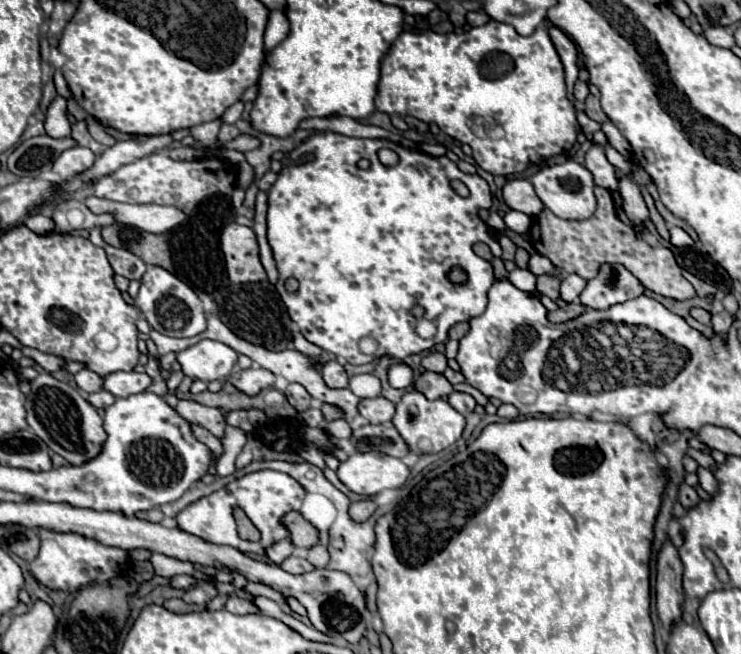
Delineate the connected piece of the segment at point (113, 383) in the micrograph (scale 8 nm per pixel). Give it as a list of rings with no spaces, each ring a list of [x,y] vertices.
[[[111,372],[103,378],[103,388],[107,392],[111,392],[115,398],[127,398],[131,394],[139,394],[143,390],[147,390],[147,386],[151,384],[151,378],[143,372]]]

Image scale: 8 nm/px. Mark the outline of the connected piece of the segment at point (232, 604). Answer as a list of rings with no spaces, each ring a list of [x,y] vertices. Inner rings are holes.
[[[231,596],[225,604],[225,608],[231,612],[231,614],[261,614],[259,608],[255,606],[253,600],[245,598],[245,596]]]

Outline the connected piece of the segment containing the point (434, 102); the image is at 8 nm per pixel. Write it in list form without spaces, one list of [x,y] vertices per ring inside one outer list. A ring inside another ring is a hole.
[[[495,20],[463,34],[401,32],[381,62],[375,108],[387,114],[409,114],[423,122],[435,122],[451,138],[469,144],[473,148],[473,158],[483,170],[503,176],[523,172],[527,164],[565,154],[575,144],[579,134],[575,108],[567,98],[561,60],[547,30],[537,28],[531,36],[521,36],[511,24]],[[473,116],[489,122],[489,126],[499,126],[499,134],[503,136],[477,136],[471,128]]]

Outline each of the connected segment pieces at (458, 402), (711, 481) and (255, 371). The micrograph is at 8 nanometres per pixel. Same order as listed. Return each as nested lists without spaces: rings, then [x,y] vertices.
[[[451,392],[451,394],[449,394],[449,404],[451,404],[455,410],[459,410],[461,414],[469,414],[469,412],[473,412],[475,406],[477,406],[477,402],[473,400],[473,396],[463,394],[463,392]]]
[[[699,467],[697,471],[701,487],[710,495],[715,495],[719,491],[719,483],[713,473],[707,469]]]
[[[249,368],[243,372],[233,372],[229,376],[229,382],[243,394],[247,396],[257,396],[263,388],[273,386],[275,376],[269,370],[263,368]]]

